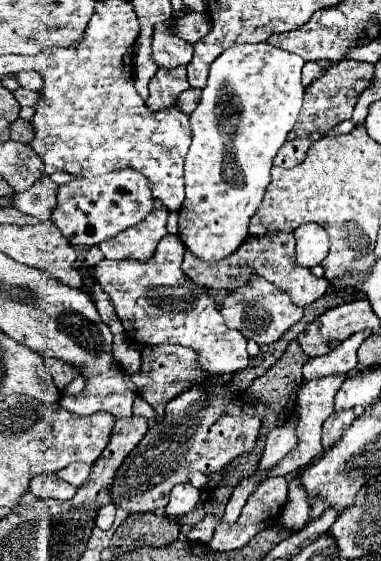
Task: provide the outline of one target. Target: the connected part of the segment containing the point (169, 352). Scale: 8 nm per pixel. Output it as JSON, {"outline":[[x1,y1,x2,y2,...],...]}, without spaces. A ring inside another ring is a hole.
{"outline":[[181,345,143,347,141,357,143,357,143,365,141,365,139,373,133,375,133,383,136,385,138,394,149,405,155,407,159,421,163,419,163,409,171,401,171,397,181,395,181,391,205,385,209,379,209,375,201,369,201,365,197,365,197,351,193,351,189,347,181,347]]}

